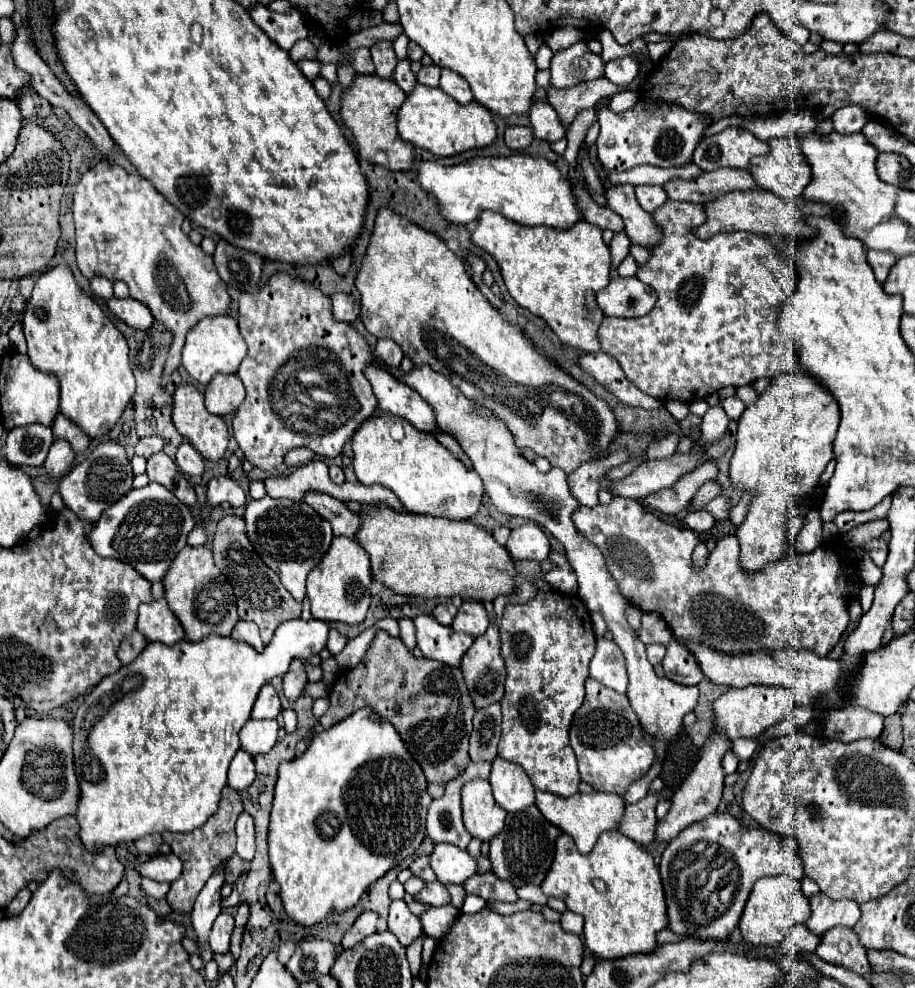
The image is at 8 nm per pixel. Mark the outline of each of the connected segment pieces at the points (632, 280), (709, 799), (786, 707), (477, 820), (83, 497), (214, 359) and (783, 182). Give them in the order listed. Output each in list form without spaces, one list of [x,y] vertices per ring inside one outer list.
[[[613,277],[611,283],[597,293],[597,305],[609,317],[641,317],[647,315],[657,301],[657,293],[637,277]]]
[[[713,727],[709,737],[707,737],[707,741],[705,741],[701,759],[697,761],[697,765],[691,771],[691,775],[683,781],[679,791],[671,797],[671,809],[669,809],[667,817],[657,821],[657,825],[655,825],[655,841],[667,843],[675,835],[679,835],[687,825],[697,823],[699,819],[705,819],[707,815],[717,811],[717,805],[721,801],[721,791],[723,791],[723,779],[725,779],[721,759],[731,747],[733,747],[733,743],[727,743],[727,739],[723,739],[723,735],[719,735],[719,731],[715,731],[715,727]]]
[[[751,685],[745,689],[729,689],[713,703],[715,725],[719,731],[725,731],[729,739],[739,737],[757,737],[771,725],[783,721],[787,713],[793,711],[793,695],[779,685]]]
[[[471,779],[467,785],[463,785],[461,805],[463,823],[473,837],[489,841],[503,829],[507,813],[495,803],[487,779]]]
[[[115,441],[99,443],[79,465],[75,465],[59,483],[59,493],[65,501],[65,505],[79,517],[89,523],[97,521],[99,515],[113,505],[117,499],[121,499],[127,491],[133,489],[133,471],[127,461],[125,449]]]
[[[213,315],[203,317],[191,331],[187,333],[187,341],[183,345],[183,367],[197,381],[207,385],[217,373],[237,373],[243,357],[247,355],[247,343],[239,333],[237,321],[231,315]]]
[[[781,137],[769,139],[767,143],[771,147],[769,155],[751,159],[747,171],[761,189],[783,199],[799,199],[811,181],[811,167],[795,149],[795,139]]]

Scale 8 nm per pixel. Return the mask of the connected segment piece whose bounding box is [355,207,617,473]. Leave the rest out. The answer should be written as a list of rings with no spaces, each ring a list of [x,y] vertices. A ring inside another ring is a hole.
[[[381,207],[355,277],[355,287],[361,293],[361,319],[371,335],[377,339],[391,337],[415,365],[429,363],[431,369],[449,377],[467,397],[479,399],[483,405],[497,411],[499,417],[507,421],[517,447],[533,449],[565,473],[573,473],[581,463],[591,461],[593,455],[607,455],[609,443],[617,437],[617,421],[609,405],[555,367],[535,349],[521,329],[507,323],[469,279],[463,261],[455,257],[435,233]],[[571,395],[575,395],[577,401],[571,401]]]

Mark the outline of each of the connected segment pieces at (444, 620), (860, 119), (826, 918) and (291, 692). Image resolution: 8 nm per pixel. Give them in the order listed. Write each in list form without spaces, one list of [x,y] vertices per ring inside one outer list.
[[[441,603],[441,605],[437,605],[437,607],[433,609],[431,615],[433,615],[441,625],[451,625],[455,613],[457,613],[457,607],[455,607],[453,603]]]
[[[843,107],[843,109],[837,109],[831,119],[835,123],[837,133],[851,135],[863,129],[863,125],[869,121],[869,115],[861,107]]]
[[[823,893],[813,895],[809,901],[811,901],[811,917],[807,919],[807,927],[817,935],[837,925],[853,927],[861,917],[859,905],[855,901],[835,901]]]
[[[293,659],[289,671],[283,677],[283,691],[289,701],[295,701],[301,691],[307,685],[307,675],[305,675],[305,663],[301,659]]]

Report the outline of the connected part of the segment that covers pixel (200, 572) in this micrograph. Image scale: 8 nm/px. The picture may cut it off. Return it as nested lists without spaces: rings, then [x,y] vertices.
[[[183,547],[175,561],[171,563],[167,575],[163,577],[165,585],[165,599],[171,607],[171,611],[179,617],[183,623],[183,629],[187,633],[187,639],[201,641],[203,637],[217,633],[217,635],[231,635],[237,617],[237,601],[233,587],[225,579],[225,575],[219,571],[219,567],[213,561],[213,553],[209,547]]]

